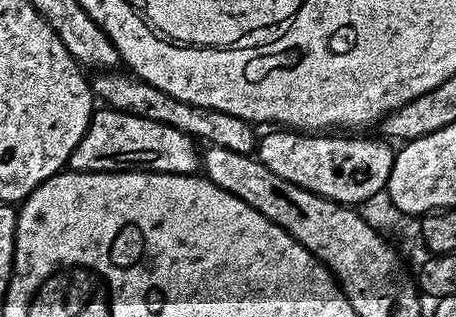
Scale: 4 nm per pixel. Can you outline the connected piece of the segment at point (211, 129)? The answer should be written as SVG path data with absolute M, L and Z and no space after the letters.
M123 72L120 78L106 78L106 73L95 74L90 79L91 92L99 98L104 107L121 112L129 112L133 116L141 116L149 120L157 120L157 124L169 124L169 128L177 128L177 132L185 132L190 138L207 146L229 148L229 152L241 152L254 155L257 150L256 127L252 123L241 120L241 116L229 116L229 112L217 112L217 108L201 108L197 104L189 104L177 100L177 96L169 96L156 86L150 86L142 78L130 72Z

